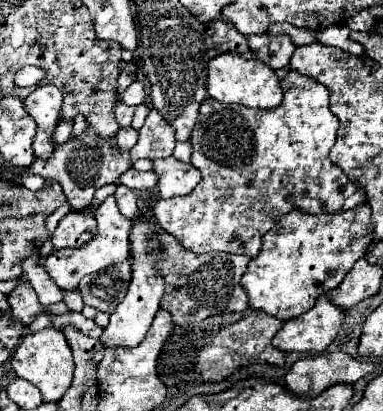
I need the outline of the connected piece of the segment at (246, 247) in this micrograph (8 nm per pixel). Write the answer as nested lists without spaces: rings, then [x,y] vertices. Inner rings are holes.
[[[291,69],[287,73],[285,79],[281,79],[281,87],[283,87],[283,103],[275,109],[267,109],[267,111],[261,111],[261,109],[249,109],[249,107],[243,107],[243,105],[235,105],[235,103],[219,103],[215,99],[205,99],[199,107],[199,117],[197,117],[197,123],[193,127],[193,135],[191,135],[191,145],[193,145],[193,155],[191,155],[191,163],[201,171],[203,179],[201,183],[189,193],[189,195],[183,195],[183,197],[171,197],[171,199],[159,199],[155,201],[153,205],[153,215],[157,219],[157,223],[167,231],[171,233],[185,249],[201,255],[201,253],[209,253],[209,251],[225,251],[225,253],[239,253],[239,255],[247,255],[247,257],[255,257],[261,249],[261,237],[283,217],[287,215],[289,211],[293,209],[299,209],[303,213],[313,213],[313,215],[319,215],[319,213],[333,213],[333,211],[347,211],[347,209],[353,209],[361,203],[367,203],[367,197],[365,197],[365,191],[363,187],[357,187],[354,181],[349,179],[339,167],[335,167],[331,161],[329,161],[329,149],[335,145],[335,133],[337,133],[337,127],[339,127],[339,119],[331,113],[329,109],[329,93],[327,93],[327,87],[323,87],[321,83],[317,83],[315,79]]]

